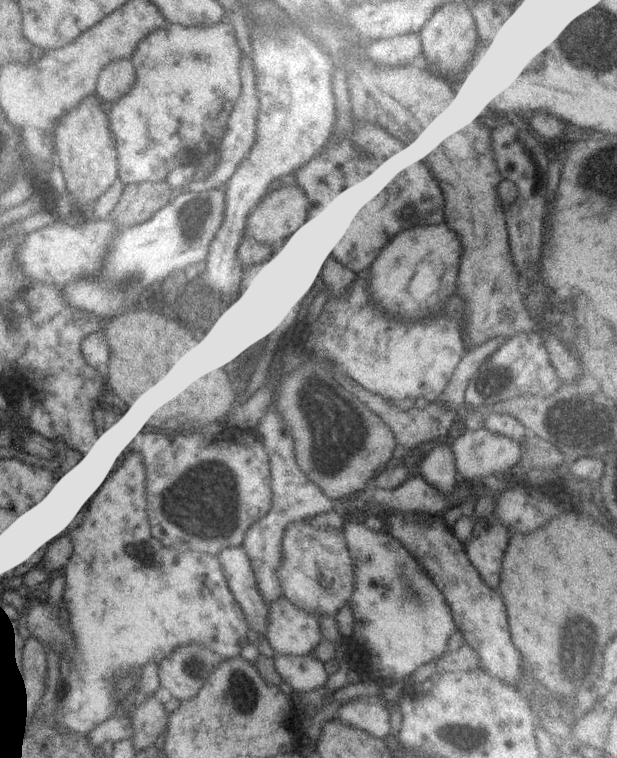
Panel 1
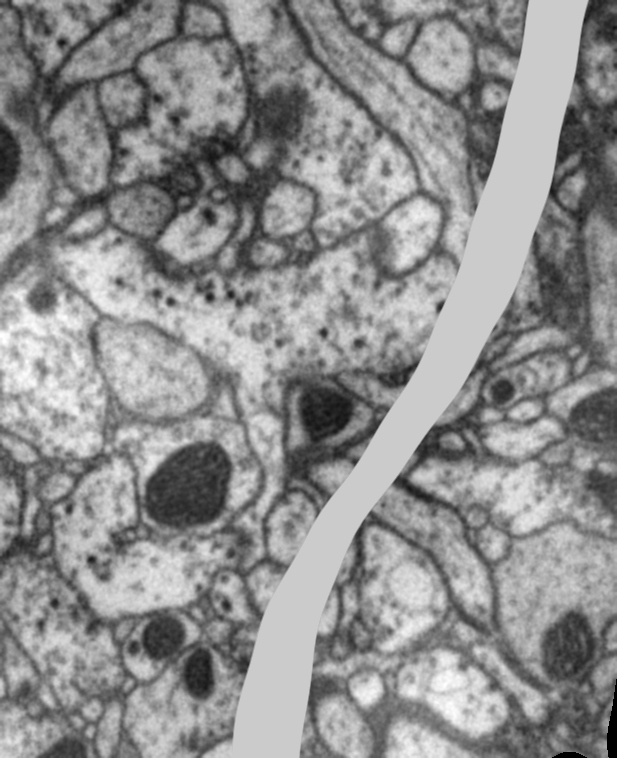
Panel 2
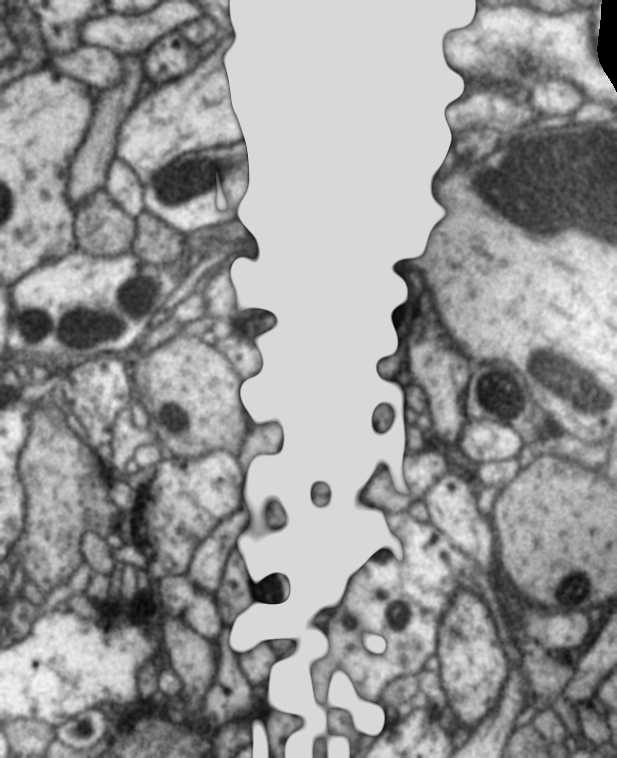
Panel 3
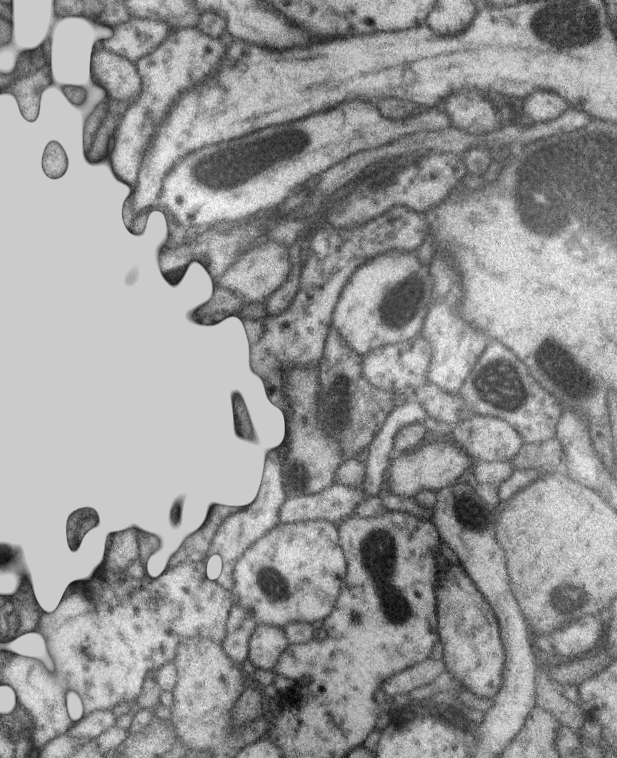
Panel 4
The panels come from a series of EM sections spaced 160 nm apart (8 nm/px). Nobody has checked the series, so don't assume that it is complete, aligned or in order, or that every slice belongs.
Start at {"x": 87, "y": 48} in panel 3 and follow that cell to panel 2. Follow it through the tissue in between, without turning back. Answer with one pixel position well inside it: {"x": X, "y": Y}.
{"x": 122, "y": 97}

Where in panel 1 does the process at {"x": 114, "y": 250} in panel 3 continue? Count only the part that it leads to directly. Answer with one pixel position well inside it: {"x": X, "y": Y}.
{"x": 87, "y": 155}

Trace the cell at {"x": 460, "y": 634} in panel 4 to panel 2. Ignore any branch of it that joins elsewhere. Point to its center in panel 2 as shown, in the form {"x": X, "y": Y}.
{"x": 438, "y": 529}

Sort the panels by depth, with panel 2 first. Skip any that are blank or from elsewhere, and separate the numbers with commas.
2, 1, 4, 3

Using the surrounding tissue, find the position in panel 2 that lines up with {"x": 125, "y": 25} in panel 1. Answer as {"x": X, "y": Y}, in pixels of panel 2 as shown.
{"x": 122, "y": 36}

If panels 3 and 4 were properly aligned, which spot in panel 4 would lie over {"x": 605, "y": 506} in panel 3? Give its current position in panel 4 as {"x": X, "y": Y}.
{"x": 605, "y": 506}

